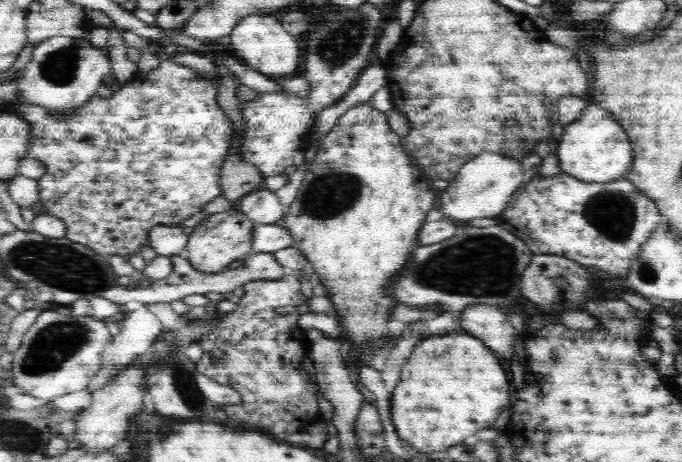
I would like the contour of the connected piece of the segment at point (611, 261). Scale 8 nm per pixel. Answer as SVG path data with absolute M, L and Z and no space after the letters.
M564 172L551 178L539 177L534 176L523 189L520 186L512 194L504 212L496 216L497 224L523 240L533 254L562 256L589 270L604 270L610 275L609 279L622 279L650 234L665 226L654 199L644 196L627 177L606 184L582 182Z

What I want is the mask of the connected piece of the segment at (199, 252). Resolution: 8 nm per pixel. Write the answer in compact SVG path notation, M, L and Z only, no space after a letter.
M235 206L224 212L209 215L187 236L186 259L190 261L194 269L202 273L217 273L226 270L234 260L246 258L251 253L252 232L254 232L255 224Z

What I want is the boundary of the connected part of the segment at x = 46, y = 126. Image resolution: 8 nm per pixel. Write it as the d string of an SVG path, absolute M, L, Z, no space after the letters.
M161 60L160 66L149 73L138 72L132 80L121 85L119 92L113 92L108 99L101 99L97 94L80 109L66 114L53 114L34 105L22 105L22 103L11 104L8 113L24 117L32 127L32 138L27 156L38 159L46 169L42 179L36 180L38 191L40 191L40 202L46 206L50 215L56 216L66 223L66 237L72 242L79 242L94 251L106 256L112 254L122 255L128 258L128 254L140 254L140 246L148 245L148 231L157 226L180 226L183 220L190 218L193 214L200 212L205 204L221 195L220 180L223 162L227 157L232 140L232 125L226 114L217 104L219 84L210 84L194 70L172 63L170 60Z

